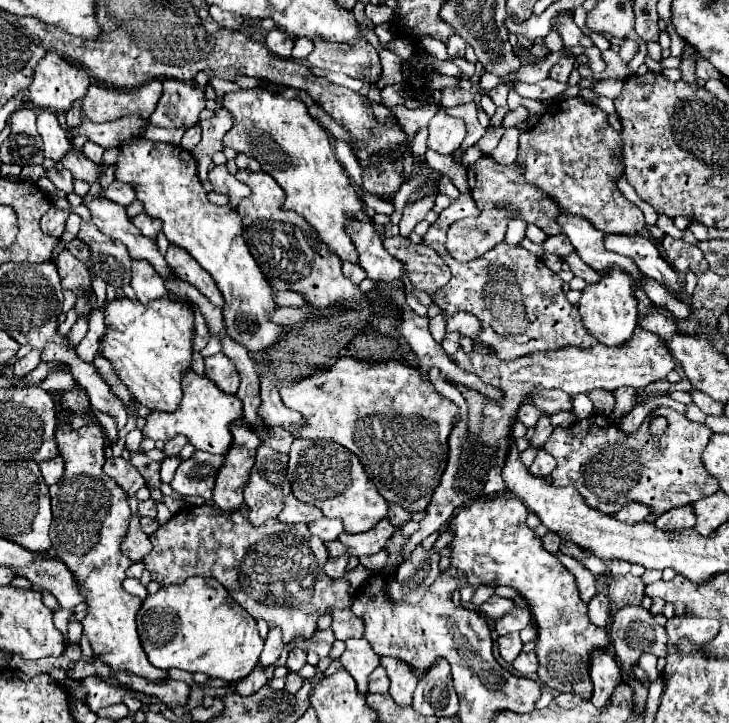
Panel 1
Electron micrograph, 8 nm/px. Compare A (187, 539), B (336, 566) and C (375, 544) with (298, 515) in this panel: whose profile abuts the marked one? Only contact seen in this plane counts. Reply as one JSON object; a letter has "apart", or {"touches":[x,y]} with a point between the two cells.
{"A":{"touches":[290,523]},"B":"apart","C":"apart"}

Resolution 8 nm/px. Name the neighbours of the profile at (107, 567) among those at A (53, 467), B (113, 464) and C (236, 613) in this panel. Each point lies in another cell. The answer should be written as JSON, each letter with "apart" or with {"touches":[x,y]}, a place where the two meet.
{"A":{"touches":[63,471]},"B":{"touches":[113,479]},"C":{"touches":[141,643]}}

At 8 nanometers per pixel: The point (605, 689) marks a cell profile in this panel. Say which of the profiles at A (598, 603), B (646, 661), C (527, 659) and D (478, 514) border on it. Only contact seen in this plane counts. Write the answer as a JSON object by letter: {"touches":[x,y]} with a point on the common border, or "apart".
{"A":"apart","B":"apart","C":"apart","D":{"touches":[589,668]}}

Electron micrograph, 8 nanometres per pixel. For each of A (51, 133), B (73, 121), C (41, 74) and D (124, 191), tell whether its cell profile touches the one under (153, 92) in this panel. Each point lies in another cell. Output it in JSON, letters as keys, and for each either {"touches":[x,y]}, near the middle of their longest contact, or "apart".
{"A":"apart","B":{"touches":[80,109]},"C":{"touches":[87,89]},"D":"apart"}

